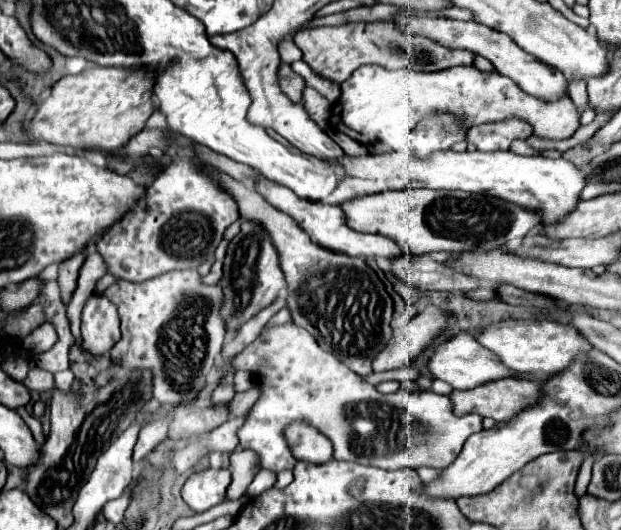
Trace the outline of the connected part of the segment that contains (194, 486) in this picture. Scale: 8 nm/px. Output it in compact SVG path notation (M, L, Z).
M202 470L186 480L186 484L182 486L182 498L194 512L204 512L222 502L228 484L228 470Z

